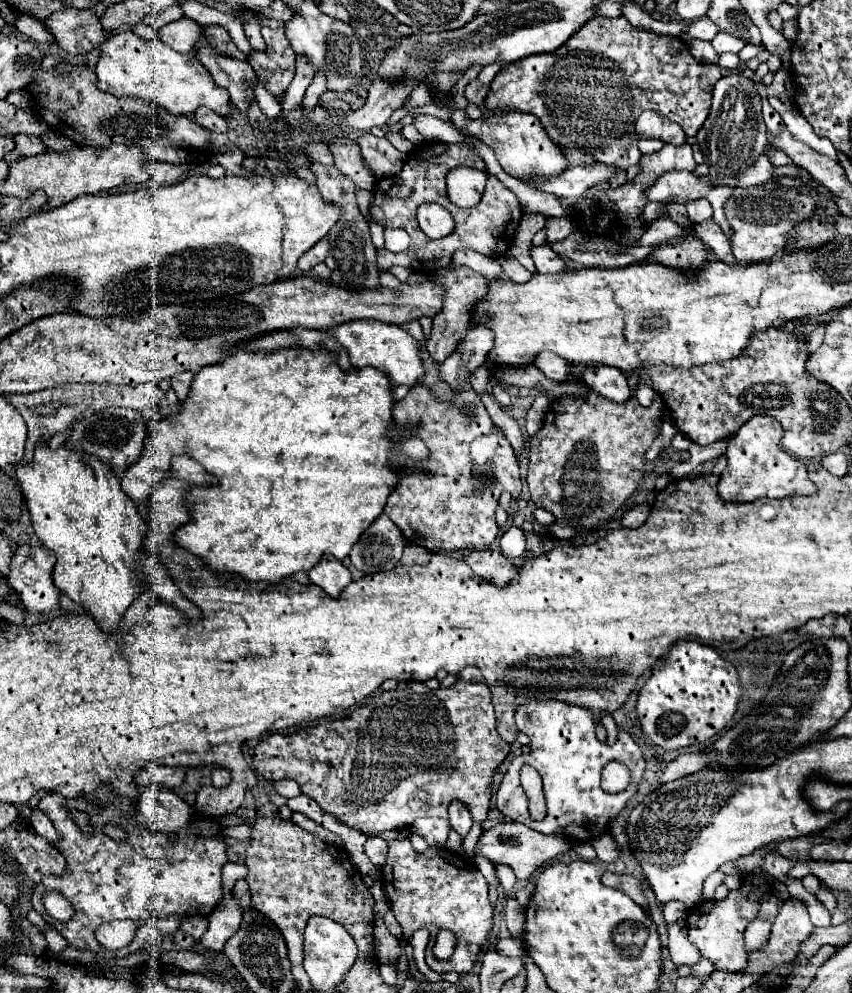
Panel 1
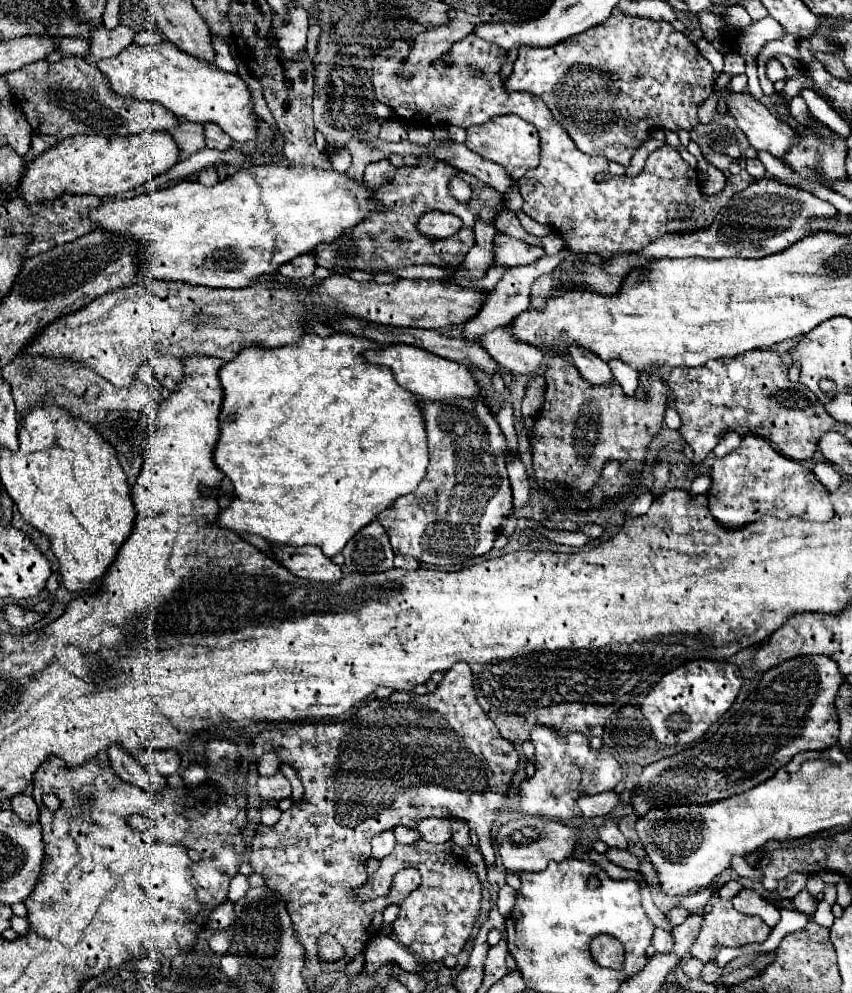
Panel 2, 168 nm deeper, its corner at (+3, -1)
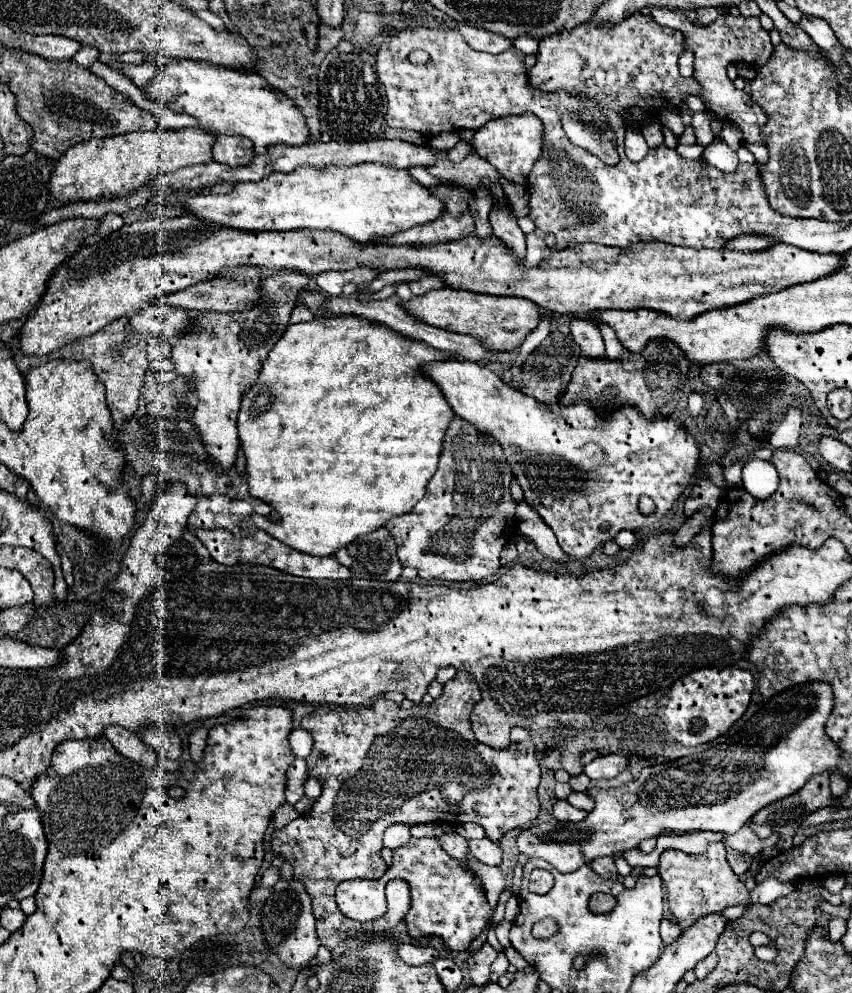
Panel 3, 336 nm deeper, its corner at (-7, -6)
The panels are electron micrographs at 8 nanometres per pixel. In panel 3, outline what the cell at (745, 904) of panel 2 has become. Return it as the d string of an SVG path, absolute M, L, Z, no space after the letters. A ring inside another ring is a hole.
M710 842L702 854L686 854L680 850L664 850L660 854L658 876L664 880L668 890L668 908L680 928L692 926L700 916L722 912L726 906L744 904L748 906L748 890L740 878L734 876L726 862L726 846L722 842Z

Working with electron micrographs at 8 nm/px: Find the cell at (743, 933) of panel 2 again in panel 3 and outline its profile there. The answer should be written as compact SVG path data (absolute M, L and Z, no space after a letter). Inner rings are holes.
M772 942L771 945L768 946L759 946L755 948L755 956L762 961L772 961L777 955L777 948L775 944Z

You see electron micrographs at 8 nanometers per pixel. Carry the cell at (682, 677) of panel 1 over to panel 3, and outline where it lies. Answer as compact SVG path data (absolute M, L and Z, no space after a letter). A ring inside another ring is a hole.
M704 668L690 672L670 688L670 698L658 710L666 730L684 746L700 746L716 740L746 712L754 690L754 678L748 670L740 668Z

